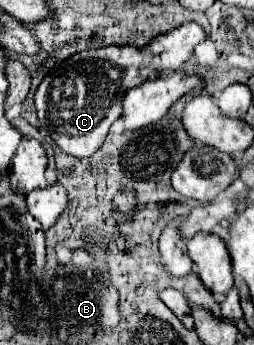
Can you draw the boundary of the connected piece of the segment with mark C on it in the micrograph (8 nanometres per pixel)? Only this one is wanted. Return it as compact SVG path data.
M196 23L160 35L150 47L102 47L80 51L54 67L38 87L36 109L42 127L50 133L56 145L74 157L90 157L102 147L110 125L122 115L124 93L142 85L152 75L162 71L176 71L194 53L194 47L206 39L206 33Z

